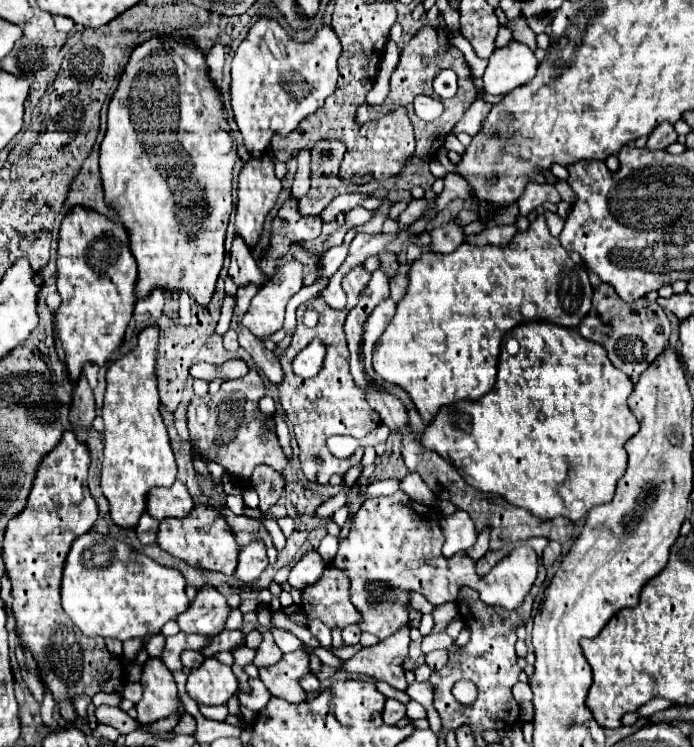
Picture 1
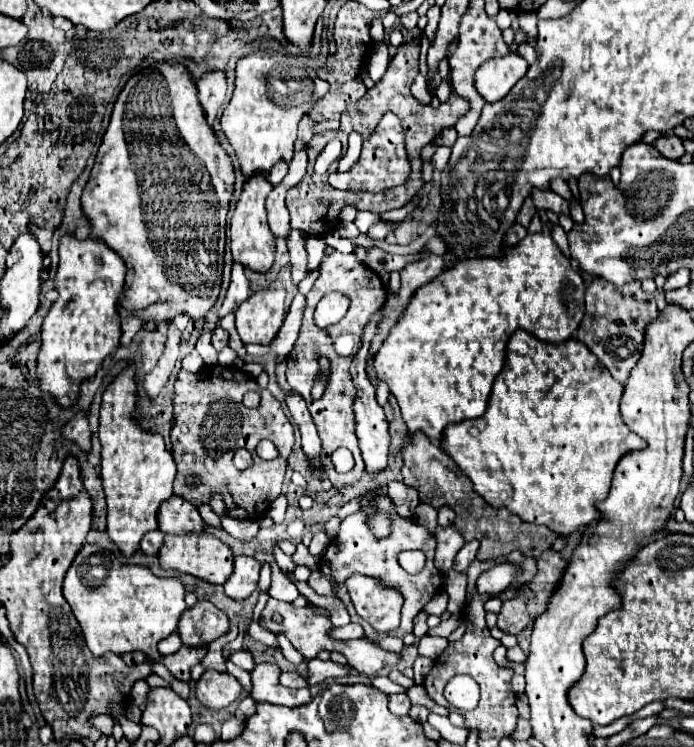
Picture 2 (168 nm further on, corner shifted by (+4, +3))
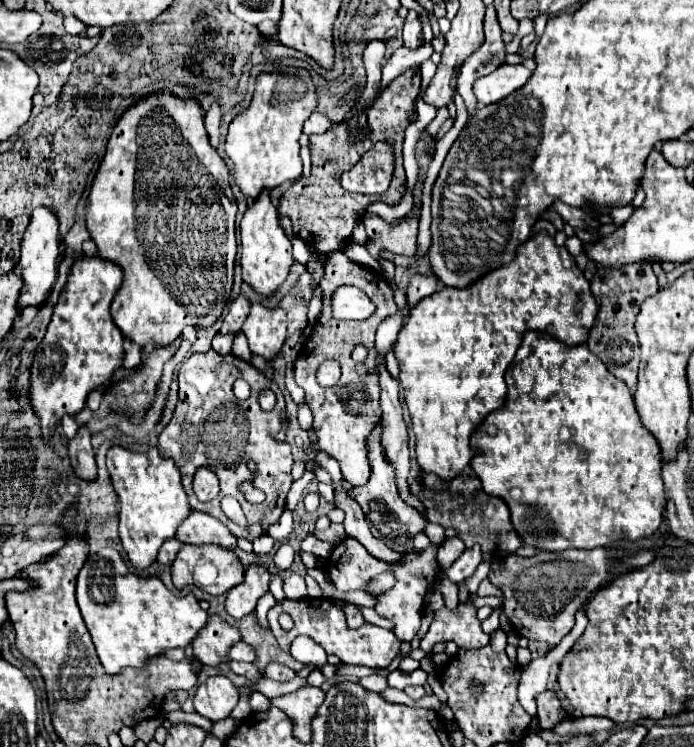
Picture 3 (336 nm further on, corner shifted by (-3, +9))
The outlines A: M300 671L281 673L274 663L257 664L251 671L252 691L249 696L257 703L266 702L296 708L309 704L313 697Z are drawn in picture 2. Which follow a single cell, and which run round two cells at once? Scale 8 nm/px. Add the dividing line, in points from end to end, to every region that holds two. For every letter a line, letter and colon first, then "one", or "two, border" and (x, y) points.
A: two, border (281, 673), (278, 680), (285, 687), (306, 688)

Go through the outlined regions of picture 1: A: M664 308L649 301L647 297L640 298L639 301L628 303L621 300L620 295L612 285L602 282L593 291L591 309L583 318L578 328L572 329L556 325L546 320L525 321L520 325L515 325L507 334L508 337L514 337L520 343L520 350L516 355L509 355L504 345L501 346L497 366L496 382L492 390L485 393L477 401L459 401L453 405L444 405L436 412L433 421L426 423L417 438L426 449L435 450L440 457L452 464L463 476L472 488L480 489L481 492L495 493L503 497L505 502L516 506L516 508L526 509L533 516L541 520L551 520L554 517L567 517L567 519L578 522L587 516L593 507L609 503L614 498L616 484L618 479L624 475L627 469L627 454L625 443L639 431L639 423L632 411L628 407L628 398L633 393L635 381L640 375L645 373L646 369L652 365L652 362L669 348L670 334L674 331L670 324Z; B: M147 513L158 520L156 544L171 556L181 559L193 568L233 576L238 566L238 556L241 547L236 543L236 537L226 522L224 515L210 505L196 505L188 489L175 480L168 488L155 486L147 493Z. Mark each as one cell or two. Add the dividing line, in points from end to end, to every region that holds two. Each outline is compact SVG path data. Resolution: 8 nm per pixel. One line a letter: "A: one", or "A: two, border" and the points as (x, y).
A: two, border (577, 328), (576, 330), (582, 336), (597, 343), (604, 350), (607, 357), (634, 381)
B: two, border (195, 506), (184, 516), (168, 516), (159, 522)

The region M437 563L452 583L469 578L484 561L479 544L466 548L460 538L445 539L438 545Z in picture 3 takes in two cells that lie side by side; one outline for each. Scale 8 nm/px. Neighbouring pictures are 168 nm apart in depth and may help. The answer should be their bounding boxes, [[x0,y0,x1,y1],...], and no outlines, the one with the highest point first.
[[436,537,466,570],[444,544,483,584]]

